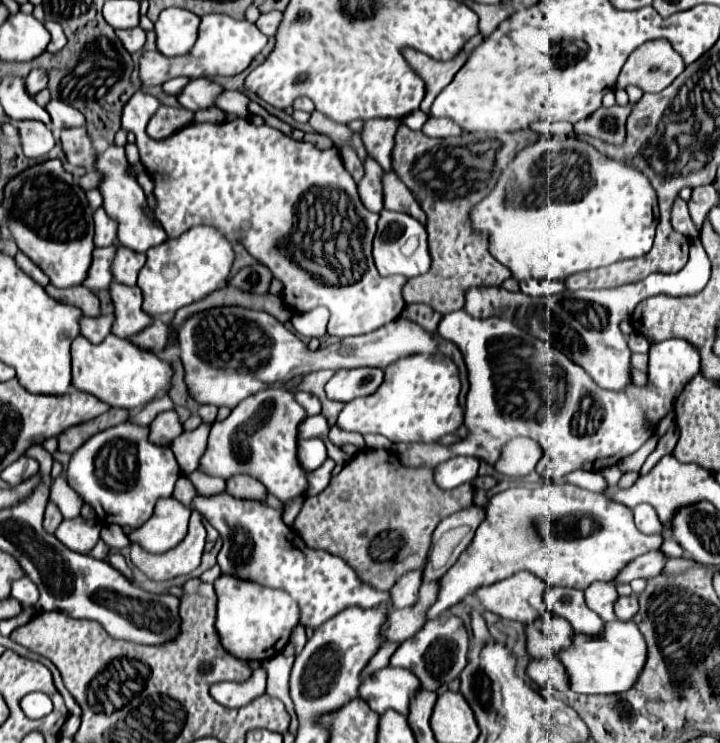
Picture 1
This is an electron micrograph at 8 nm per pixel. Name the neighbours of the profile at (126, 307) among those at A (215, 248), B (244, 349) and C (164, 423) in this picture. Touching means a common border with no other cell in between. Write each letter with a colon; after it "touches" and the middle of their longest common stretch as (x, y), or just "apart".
A: touches (143, 301)
B: apart
C: apart

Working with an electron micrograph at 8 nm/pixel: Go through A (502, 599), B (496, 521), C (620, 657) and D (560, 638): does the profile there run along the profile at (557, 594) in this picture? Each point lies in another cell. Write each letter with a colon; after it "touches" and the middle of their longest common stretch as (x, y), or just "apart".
A: touches (544, 600)
B: touches (565, 586)
C: touches (592, 636)
D: touches (565, 620)

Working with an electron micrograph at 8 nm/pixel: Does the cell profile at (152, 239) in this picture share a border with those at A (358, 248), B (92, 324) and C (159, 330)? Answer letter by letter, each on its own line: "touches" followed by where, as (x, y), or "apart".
A: touches (160, 224)
B: apart
C: apart

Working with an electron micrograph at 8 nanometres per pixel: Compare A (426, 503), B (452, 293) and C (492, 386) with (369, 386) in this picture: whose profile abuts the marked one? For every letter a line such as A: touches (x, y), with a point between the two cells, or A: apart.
A: apart
B: apart
C: apart

